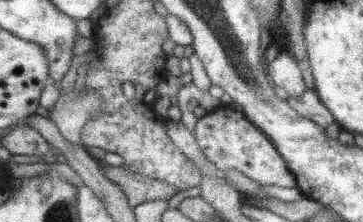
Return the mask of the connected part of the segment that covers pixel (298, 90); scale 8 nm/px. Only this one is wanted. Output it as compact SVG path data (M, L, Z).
M287 48L283 49L273 61L266 66L266 74L272 77L276 86L284 88L290 96L299 96L306 91L299 63Z

